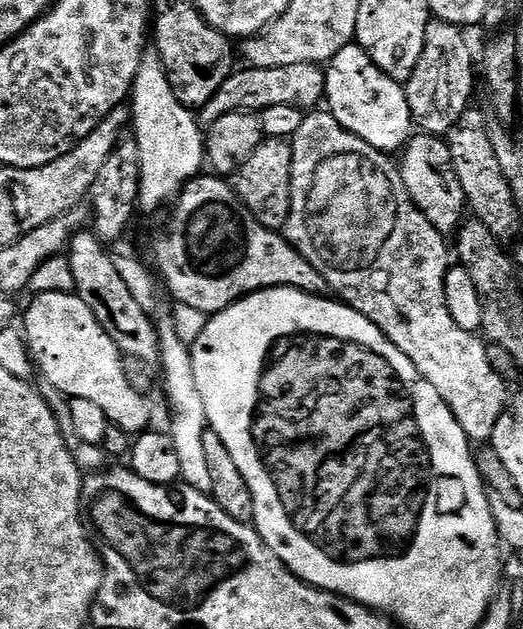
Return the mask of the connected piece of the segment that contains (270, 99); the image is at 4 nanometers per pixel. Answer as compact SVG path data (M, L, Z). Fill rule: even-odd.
M298 64L297 66L277 66L276 68L240 67L232 72L221 90L209 98L209 102L198 109L197 119L200 125L210 126L217 118L234 112L264 112L269 106L297 106L311 110L324 99L327 90L327 78L324 69L317 64Z

